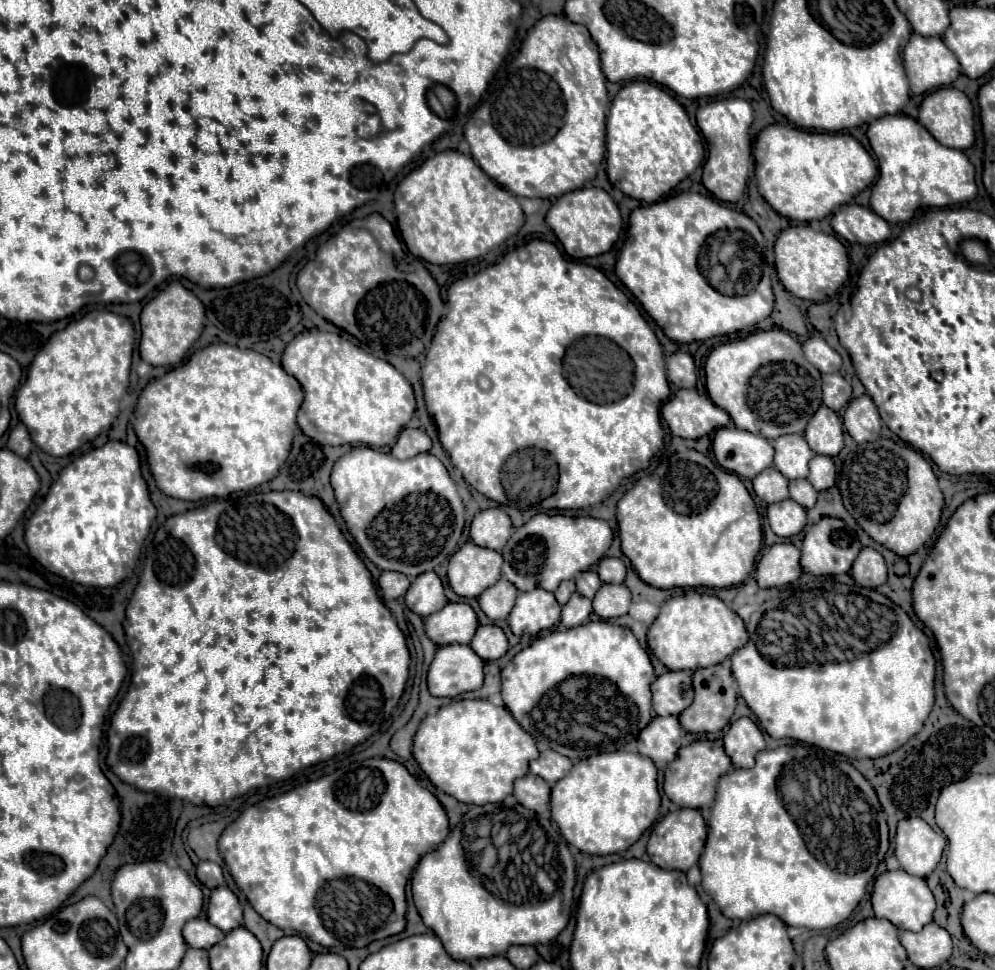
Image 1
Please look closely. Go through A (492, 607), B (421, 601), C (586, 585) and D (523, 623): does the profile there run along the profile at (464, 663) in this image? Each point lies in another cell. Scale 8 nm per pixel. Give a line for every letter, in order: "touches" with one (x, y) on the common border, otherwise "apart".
A: apart
B: apart
C: apart
D: apart

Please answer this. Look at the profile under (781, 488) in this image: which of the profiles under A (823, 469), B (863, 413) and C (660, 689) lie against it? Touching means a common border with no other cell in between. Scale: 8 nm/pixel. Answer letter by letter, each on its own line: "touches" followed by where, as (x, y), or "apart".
A: apart
B: apart
C: apart

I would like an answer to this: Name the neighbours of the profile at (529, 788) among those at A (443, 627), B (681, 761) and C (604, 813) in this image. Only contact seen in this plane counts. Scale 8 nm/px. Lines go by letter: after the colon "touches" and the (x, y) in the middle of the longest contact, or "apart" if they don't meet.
A: apart
B: apart
C: touches (549, 799)

